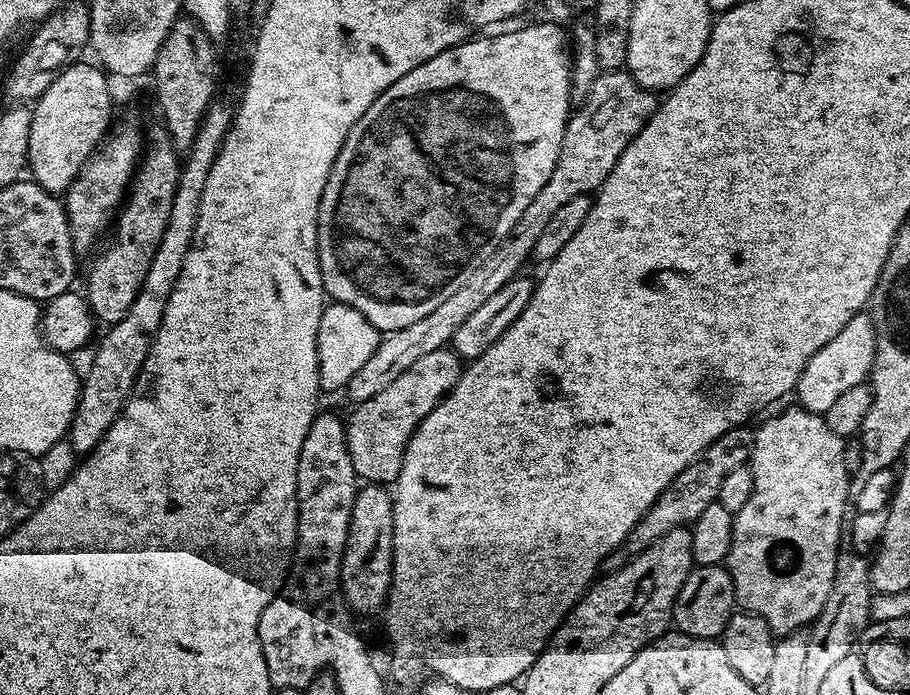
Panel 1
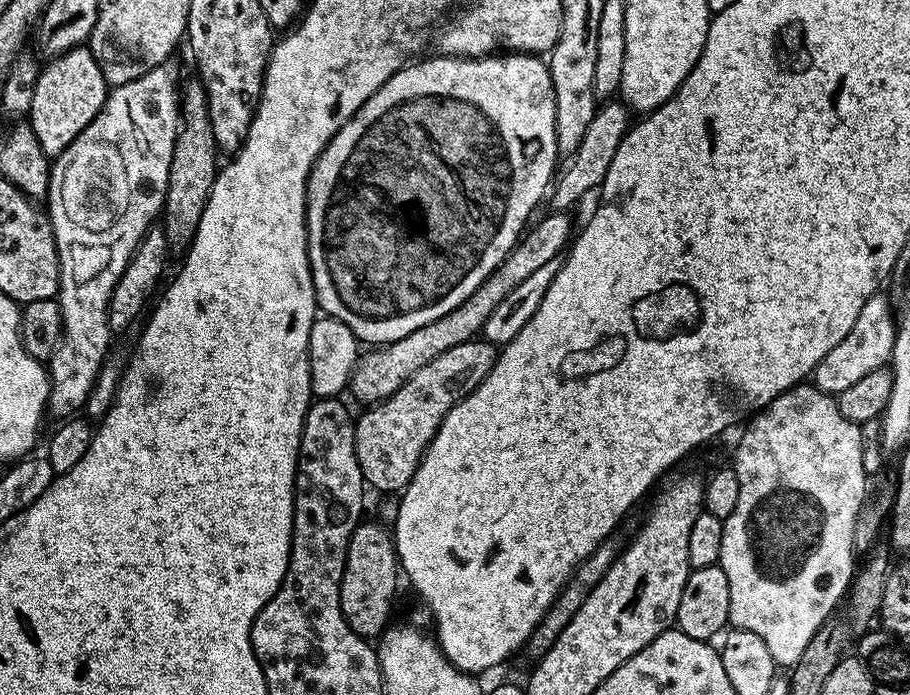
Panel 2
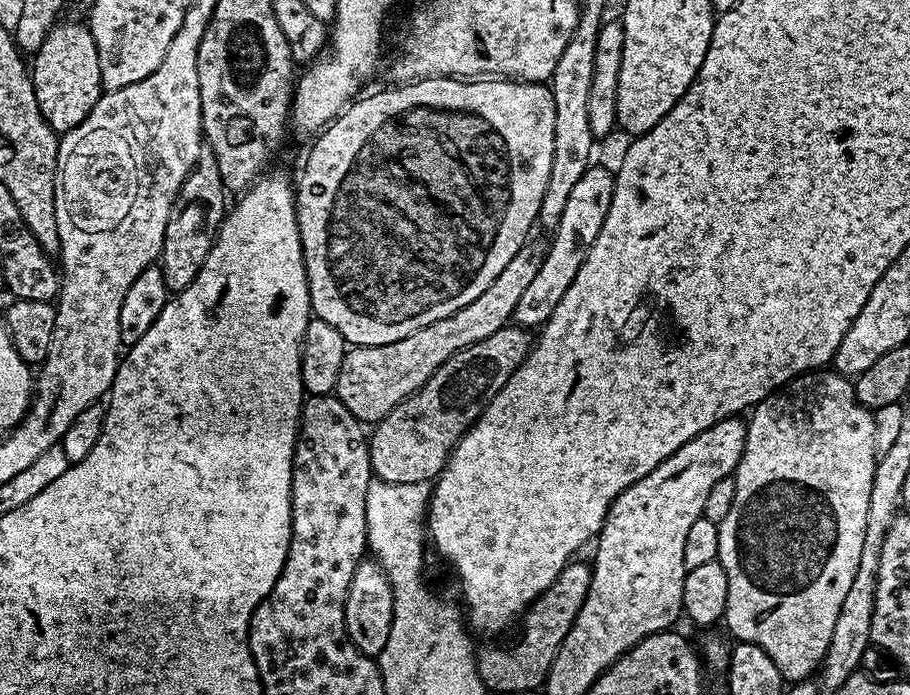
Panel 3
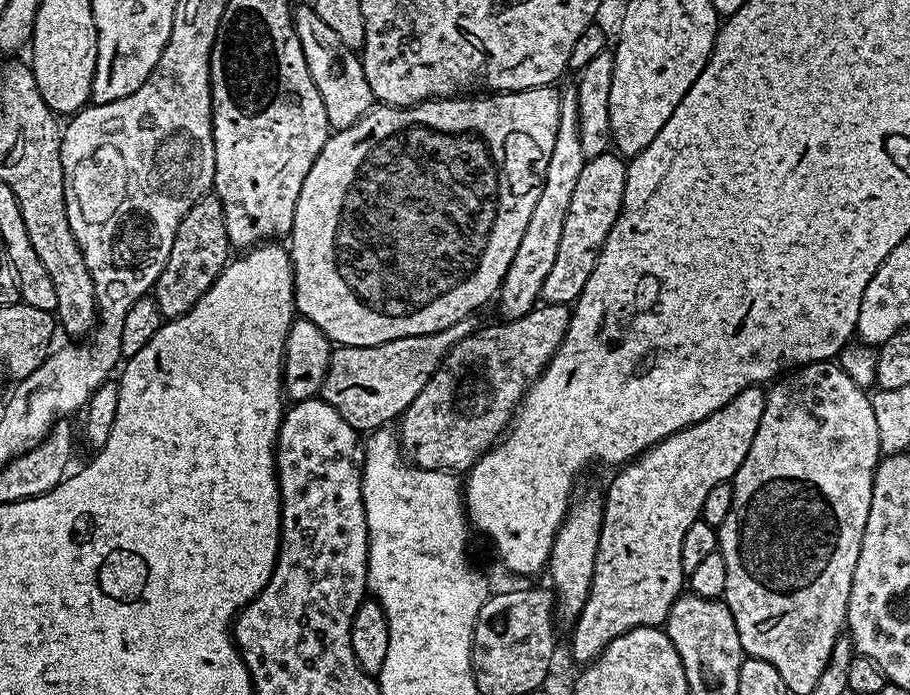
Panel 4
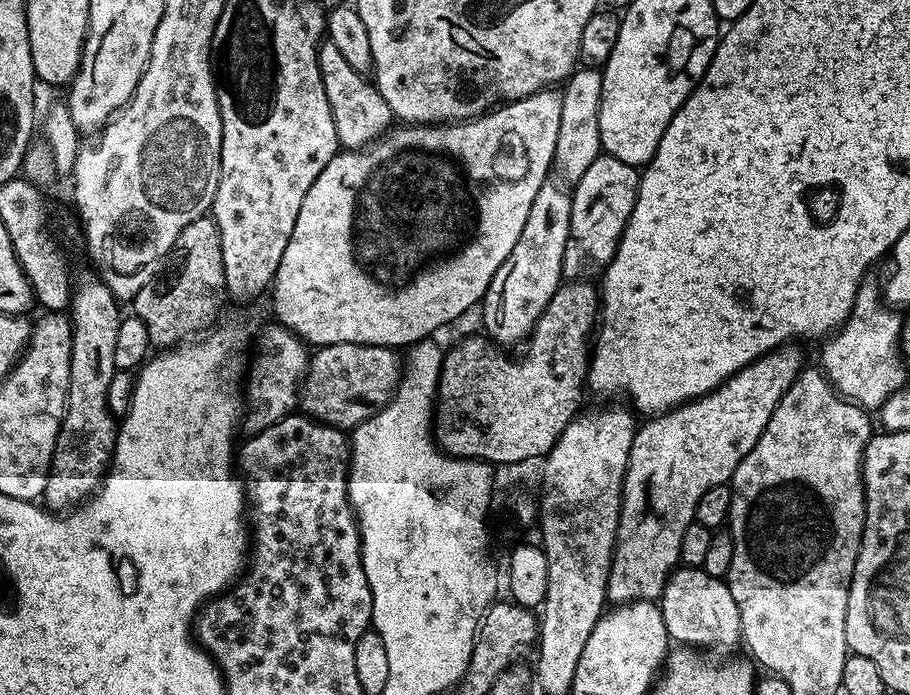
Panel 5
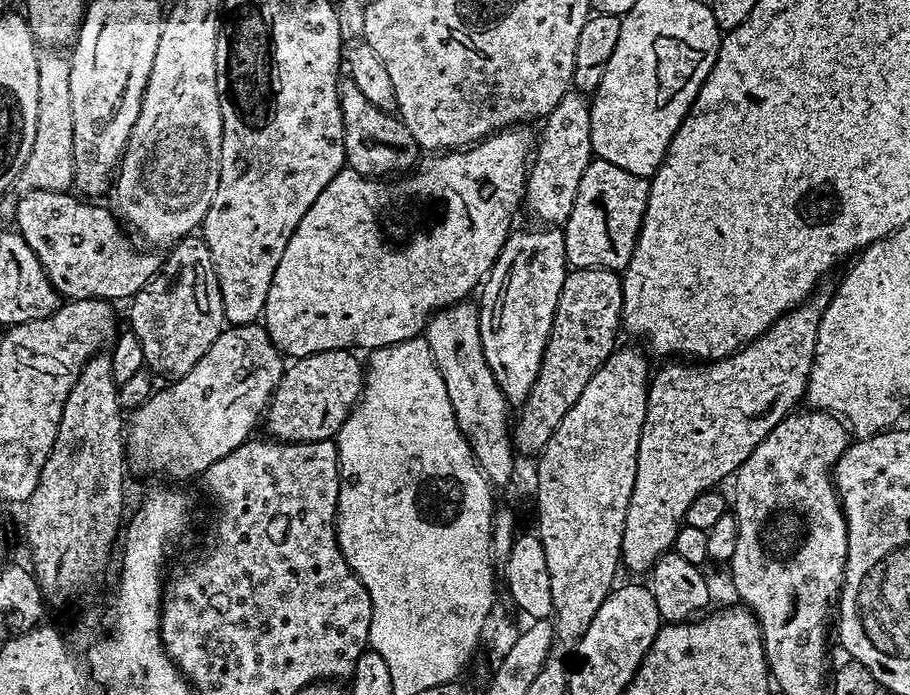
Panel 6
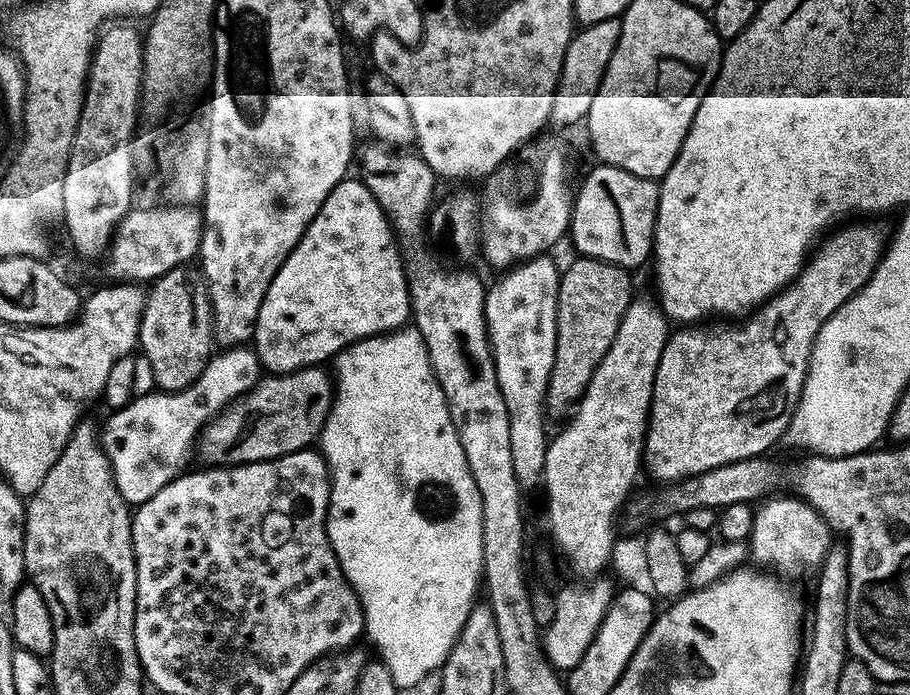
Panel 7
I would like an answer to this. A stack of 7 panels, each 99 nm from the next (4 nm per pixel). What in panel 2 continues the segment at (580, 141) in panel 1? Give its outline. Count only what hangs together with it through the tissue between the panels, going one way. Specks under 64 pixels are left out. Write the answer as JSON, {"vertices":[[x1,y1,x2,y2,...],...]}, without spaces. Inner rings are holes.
{"vertices":[[604,102,597,107,590,126,586,126,586,134,582,137,578,150,574,150,574,154,567,157,565,164,568,165,565,168,563,165,559,169,554,180,554,187,550,192,550,200,552,196,551,207,553,209,571,209,571,204,578,203,587,192,595,193,600,185,604,183,606,170,610,170,610,162,630,127,629,109,623,103,612,103,616,102]]}

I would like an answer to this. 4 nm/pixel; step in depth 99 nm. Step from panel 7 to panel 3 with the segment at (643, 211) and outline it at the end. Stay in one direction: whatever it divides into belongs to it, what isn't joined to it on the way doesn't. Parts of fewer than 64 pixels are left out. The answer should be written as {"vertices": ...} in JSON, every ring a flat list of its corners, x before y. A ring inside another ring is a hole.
{"vertices":[[589,166,586,174,578,178,566,202,566,210,562,210,562,218,551,233,552,245,547,245,542,266,538,266,538,274,534,274,534,279,530,281,530,286,526,286,514,310,512,320,525,330,539,329,548,321,550,314,554,314,554,306,558,306,558,302,562,302,562,294,570,290,574,274,578,274,590,246,594,246,594,238,598,238,598,230,602,230,602,222,606,222,606,210,610,210,616,177,611,167,596,167]]}

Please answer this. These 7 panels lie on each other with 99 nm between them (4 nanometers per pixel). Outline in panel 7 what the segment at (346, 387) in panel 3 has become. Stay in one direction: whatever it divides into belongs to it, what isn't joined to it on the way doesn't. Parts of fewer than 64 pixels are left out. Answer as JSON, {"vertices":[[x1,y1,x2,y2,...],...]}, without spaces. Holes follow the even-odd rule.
{"vertices":[[313,366,310,368,299,368,296,372,285,372,283,374,268,374,256,383,246,395,238,400,233,400,231,404,227,404,217,416,211,420,205,428,200,431,199,441,194,449,197,457,204,459,203,463,208,466,231,466,234,464,249,464,250,462,258,462,259,460,273,460,279,456,285,456,291,452,301,452,306,447,317,443,322,426,326,422,326,418,332,409,332,397,334,395,334,380,330,375,329,369,324,366]]}

